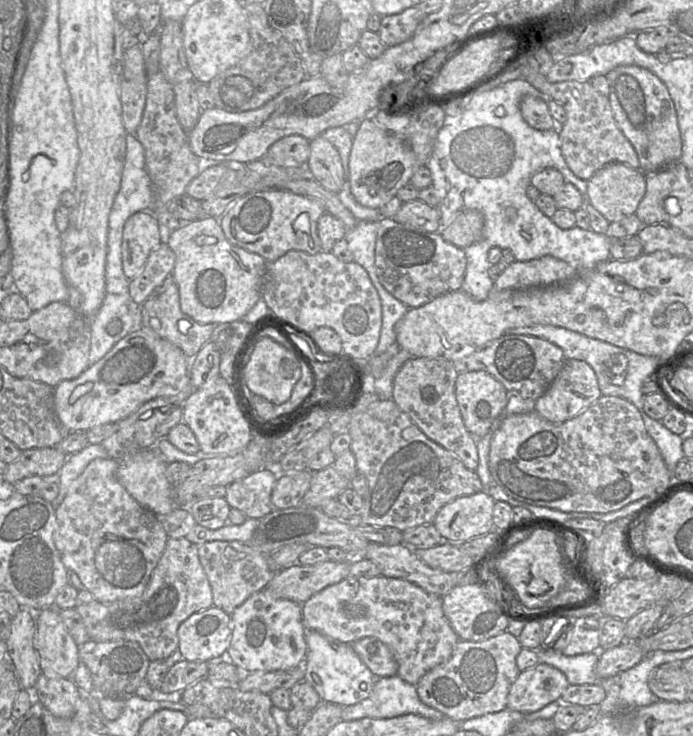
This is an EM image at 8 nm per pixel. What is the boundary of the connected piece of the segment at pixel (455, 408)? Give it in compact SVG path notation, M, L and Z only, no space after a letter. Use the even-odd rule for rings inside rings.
M412 357L395 375L392 400L429 439L453 453L465 467L476 471L479 461L476 438L463 422L455 394L458 374L448 359Z

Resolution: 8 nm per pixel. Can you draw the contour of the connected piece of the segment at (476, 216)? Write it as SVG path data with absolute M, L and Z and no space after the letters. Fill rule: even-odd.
M464 210L445 229L440 229L446 242L461 249L466 248L483 239L484 218L477 210Z

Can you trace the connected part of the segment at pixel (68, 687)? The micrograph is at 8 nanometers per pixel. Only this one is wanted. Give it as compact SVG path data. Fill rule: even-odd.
M41 673L35 688L39 701L54 716L71 718L77 711L80 690L72 678L60 678Z

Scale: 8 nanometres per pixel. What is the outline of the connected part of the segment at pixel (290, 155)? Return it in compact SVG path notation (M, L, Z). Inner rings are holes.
M301 135L285 136L274 142L264 159L282 167L305 167L310 154L310 140Z

